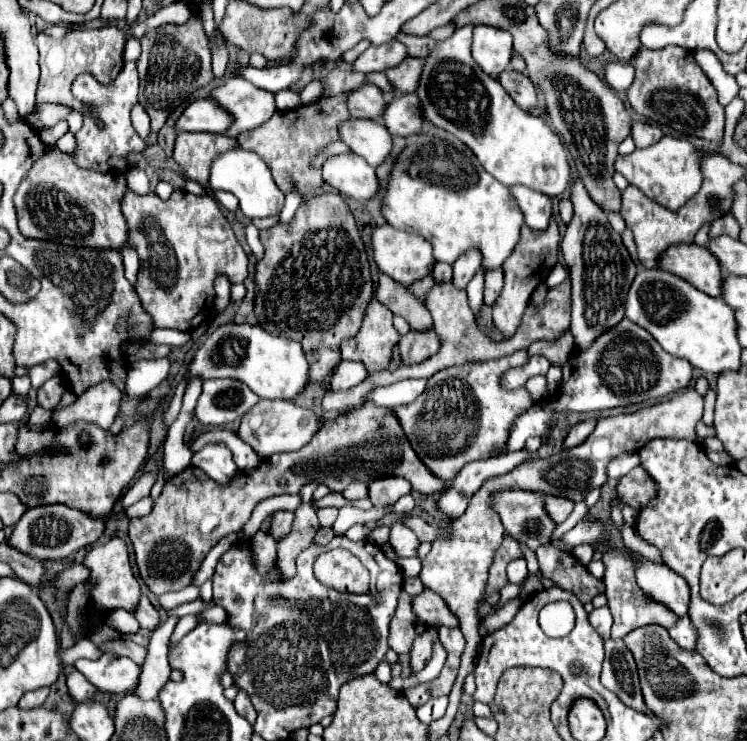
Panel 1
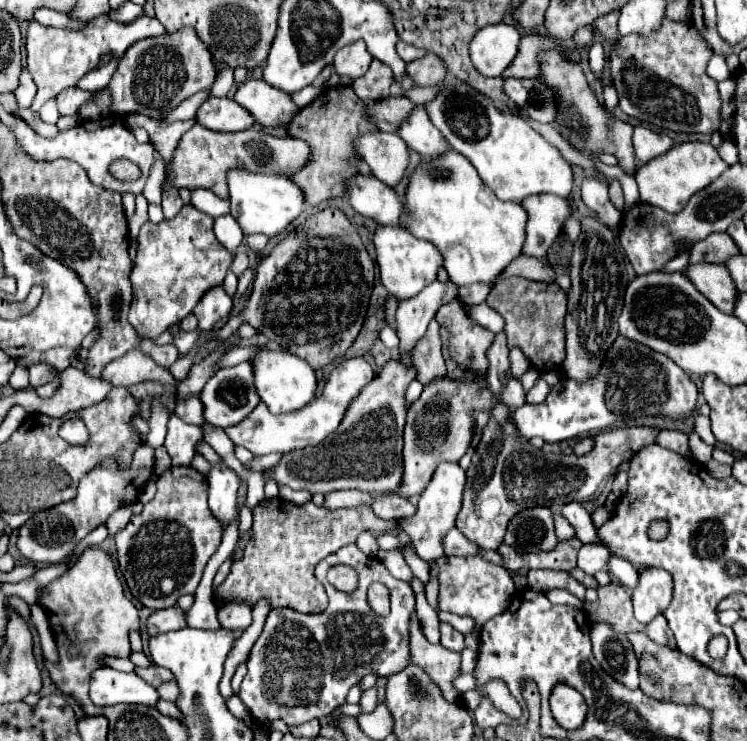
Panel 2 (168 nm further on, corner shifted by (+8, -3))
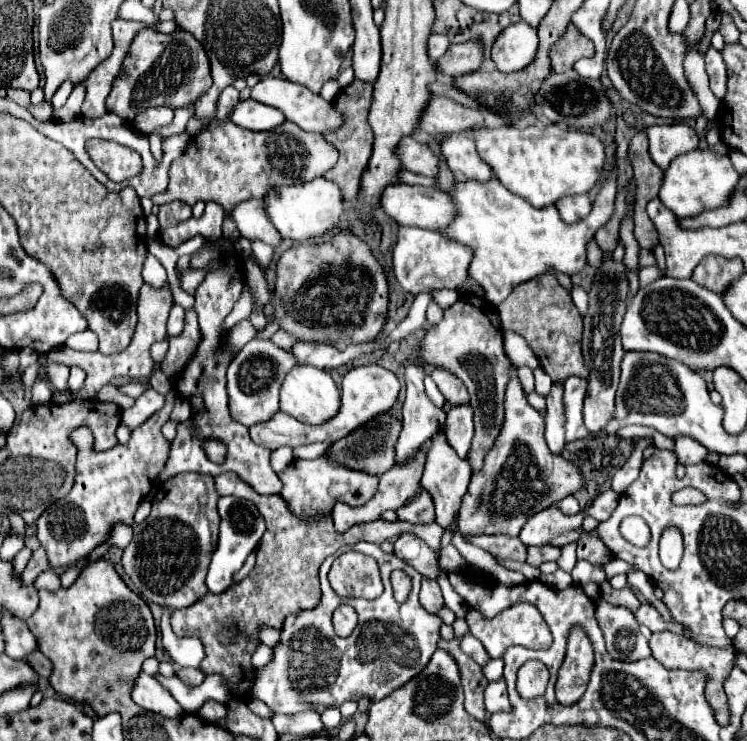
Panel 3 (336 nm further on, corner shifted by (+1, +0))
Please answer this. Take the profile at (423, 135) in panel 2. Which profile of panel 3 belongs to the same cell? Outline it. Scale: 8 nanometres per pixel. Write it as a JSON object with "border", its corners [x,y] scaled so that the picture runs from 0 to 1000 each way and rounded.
{"border":[[[609,179],[604,185],[590,188],[590,206],[609,236],[639,244],[652,244],[660,239],[655,223],[641,215],[636,190],[628,179]]]}

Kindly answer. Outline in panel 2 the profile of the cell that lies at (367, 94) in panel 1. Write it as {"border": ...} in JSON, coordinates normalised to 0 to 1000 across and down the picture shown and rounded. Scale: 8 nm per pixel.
{"border":[[[538,127],[530,132],[514,132],[509,138],[493,140],[493,154],[503,165],[506,175],[530,178],[535,173],[535,167],[546,162],[554,143],[557,140]]]}

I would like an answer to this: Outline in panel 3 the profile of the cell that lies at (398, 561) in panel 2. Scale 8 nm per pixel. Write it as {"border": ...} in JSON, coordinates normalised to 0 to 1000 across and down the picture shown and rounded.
{"border":[[[566,779],[566,781],[564,781],[564,800],[561,800],[561,808],[564,808],[566,819],[572,819],[572,825],[585,827],[585,822],[593,819],[593,806],[590,806],[590,798],[588,798],[585,784],[577,784],[577,781]]]}

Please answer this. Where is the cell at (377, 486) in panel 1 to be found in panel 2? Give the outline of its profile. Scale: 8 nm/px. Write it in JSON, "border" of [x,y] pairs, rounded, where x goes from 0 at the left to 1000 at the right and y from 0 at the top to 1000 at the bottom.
{"border":[[[501,669],[498,688],[503,696],[517,702],[541,702],[557,694],[557,683],[535,669]]]}

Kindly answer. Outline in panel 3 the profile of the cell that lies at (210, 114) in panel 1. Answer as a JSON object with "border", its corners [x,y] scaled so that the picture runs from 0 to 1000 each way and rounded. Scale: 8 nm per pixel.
{"border":[[[325,134],[320,136],[307,161],[325,171],[325,174],[333,174],[333,177],[357,177],[363,171],[371,171],[373,166],[379,166],[379,152],[376,150],[368,150],[365,144],[357,144],[357,142],[349,142],[347,136],[339,136],[339,134]]]}

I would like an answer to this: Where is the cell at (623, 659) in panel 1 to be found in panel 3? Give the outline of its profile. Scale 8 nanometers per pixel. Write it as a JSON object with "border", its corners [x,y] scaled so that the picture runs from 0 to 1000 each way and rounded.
{"border":[[[799,808],[799,838],[807,849],[813,881],[837,895],[850,895],[871,887],[866,862],[858,857],[853,835],[837,819],[818,819]]]}

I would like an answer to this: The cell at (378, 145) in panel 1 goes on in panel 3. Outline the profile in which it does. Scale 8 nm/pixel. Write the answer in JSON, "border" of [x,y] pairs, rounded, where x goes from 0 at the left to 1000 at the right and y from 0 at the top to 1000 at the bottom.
{"border":[[[550,185],[537,188],[537,193],[529,201],[529,209],[542,231],[572,236],[572,239],[580,239],[585,233],[585,212],[580,209],[580,204]]]}

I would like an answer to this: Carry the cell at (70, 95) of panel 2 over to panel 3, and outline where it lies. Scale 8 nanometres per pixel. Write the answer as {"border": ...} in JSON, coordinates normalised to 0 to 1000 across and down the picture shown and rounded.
{"border":[[[199,36],[189,39],[165,82],[165,96],[159,107],[154,107],[151,120],[143,131],[143,150],[178,163],[178,158],[210,142],[224,142],[229,147],[258,139],[266,128],[272,128],[282,117],[282,90],[280,80],[272,69],[272,61],[250,42],[237,39],[229,47],[210,45]]]}

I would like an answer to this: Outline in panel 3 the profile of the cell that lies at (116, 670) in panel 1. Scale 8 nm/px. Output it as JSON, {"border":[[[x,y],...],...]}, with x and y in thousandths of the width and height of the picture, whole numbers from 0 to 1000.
{"border":[[[191,906],[181,914],[175,941],[191,957],[213,962],[218,968],[242,968],[242,962],[245,962],[245,957],[234,946],[234,941],[207,914],[202,914]]]}

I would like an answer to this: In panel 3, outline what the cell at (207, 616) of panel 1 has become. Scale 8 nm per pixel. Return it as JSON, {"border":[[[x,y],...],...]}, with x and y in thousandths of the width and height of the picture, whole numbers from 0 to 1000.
{"border":[[[349,846],[347,862],[349,862],[349,868],[355,868],[360,873],[368,873],[368,868],[373,865],[373,852],[368,852],[365,846]]]}

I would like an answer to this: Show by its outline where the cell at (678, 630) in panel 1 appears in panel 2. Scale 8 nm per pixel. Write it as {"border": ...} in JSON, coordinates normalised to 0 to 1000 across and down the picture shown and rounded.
{"border":[[[884,829],[878,831],[870,842],[865,842],[865,856],[878,866],[878,869],[889,869],[889,872],[897,872],[897,874],[905,874],[905,866],[902,866],[902,858],[894,848],[894,839],[892,834]]]}

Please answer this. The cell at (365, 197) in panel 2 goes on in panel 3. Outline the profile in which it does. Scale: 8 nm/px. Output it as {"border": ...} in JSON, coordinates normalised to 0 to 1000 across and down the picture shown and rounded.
{"border":[[[539,247],[518,250],[510,260],[507,277],[518,293],[529,296],[534,304],[548,304],[548,306],[564,306],[564,309],[585,312],[590,306],[598,306],[598,301],[606,296],[604,266],[598,260],[582,255],[582,252],[561,252],[561,250],[539,250]]]}

